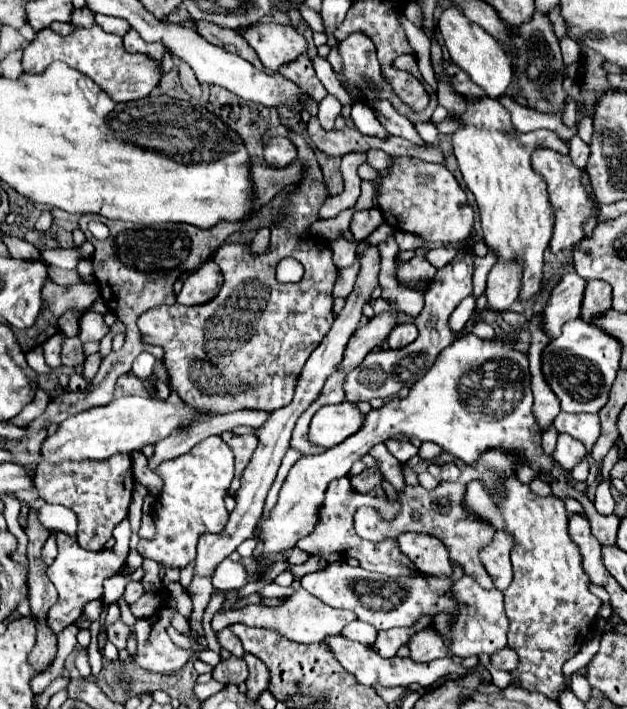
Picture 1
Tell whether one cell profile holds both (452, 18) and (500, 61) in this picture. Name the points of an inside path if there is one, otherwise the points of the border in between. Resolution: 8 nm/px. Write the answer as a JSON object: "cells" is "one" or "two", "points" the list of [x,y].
{"cells":"one","points":[[469,38]]}

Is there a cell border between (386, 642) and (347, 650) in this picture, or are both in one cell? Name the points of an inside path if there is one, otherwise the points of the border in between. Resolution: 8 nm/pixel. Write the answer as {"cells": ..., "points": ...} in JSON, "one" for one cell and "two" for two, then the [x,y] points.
{"cells":"two","points":[[372,647],[372,650],[374,650],[374,652],[377,652],[380,656],[383,656],[384,658],[392,658],[392,656],[396,656]]}

